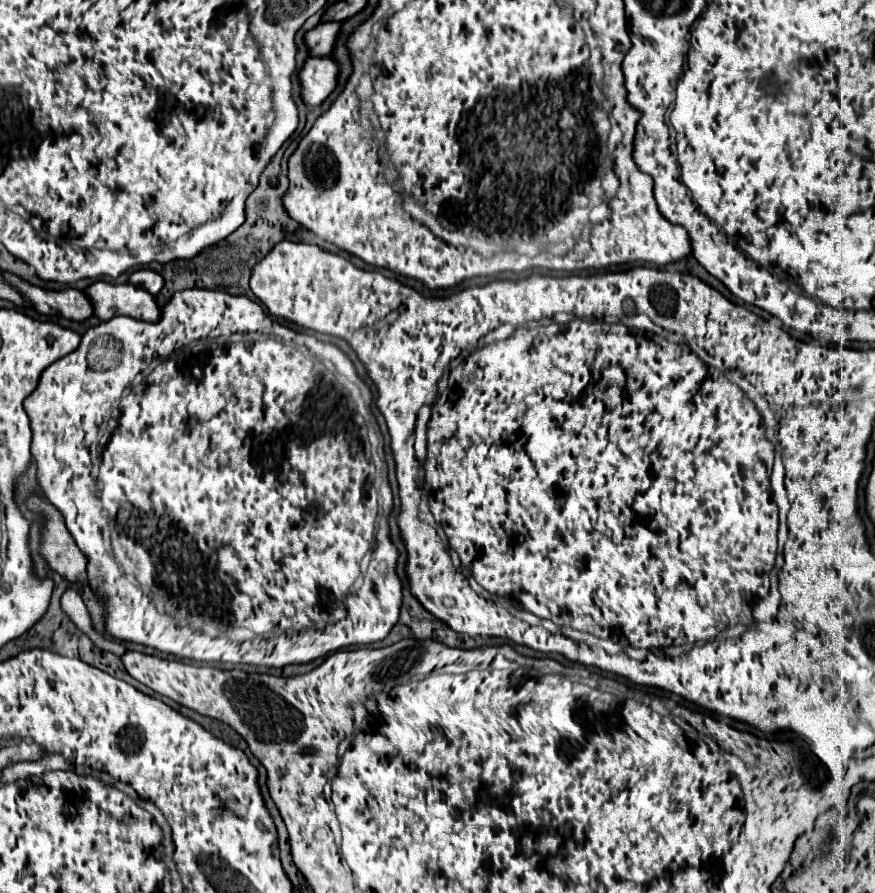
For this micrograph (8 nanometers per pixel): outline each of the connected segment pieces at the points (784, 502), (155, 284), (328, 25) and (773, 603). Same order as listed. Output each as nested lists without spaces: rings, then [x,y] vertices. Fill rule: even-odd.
[[[776,444],[775,459],[770,477],[770,486],[772,490],[773,500],[778,506],[779,529],[778,529],[778,548],[775,558],[775,567],[780,569],[784,564],[783,549],[786,540],[788,539],[787,528],[787,513],[790,509],[790,502],[788,500],[786,489],[784,485],[785,468],[781,457],[782,449]]]
[[[142,268],[142,270],[132,272],[130,282],[132,282],[134,286],[138,286],[138,288],[148,290],[148,292],[154,294],[154,296],[156,296],[156,294],[162,290],[162,286],[164,286],[162,276],[160,276],[158,272],[154,272],[154,270],[148,270],[148,268]]]
[[[322,22],[318,28],[306,34],[306,44],[310,46],[310,56],[326,56],[334,50],[342,22]]]
[[[778,571],[770,572],[770,590],[768,595],[764,597],[760,602],[754,604],[752,608],[752,615],[755,621],[766,622],[775,618],[780,603],[781,603],[781,594],[778,590]]]

